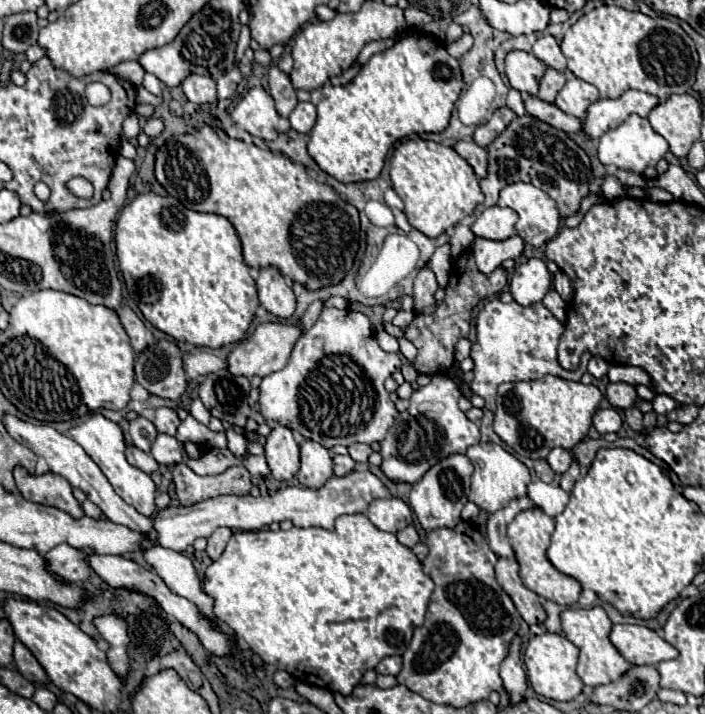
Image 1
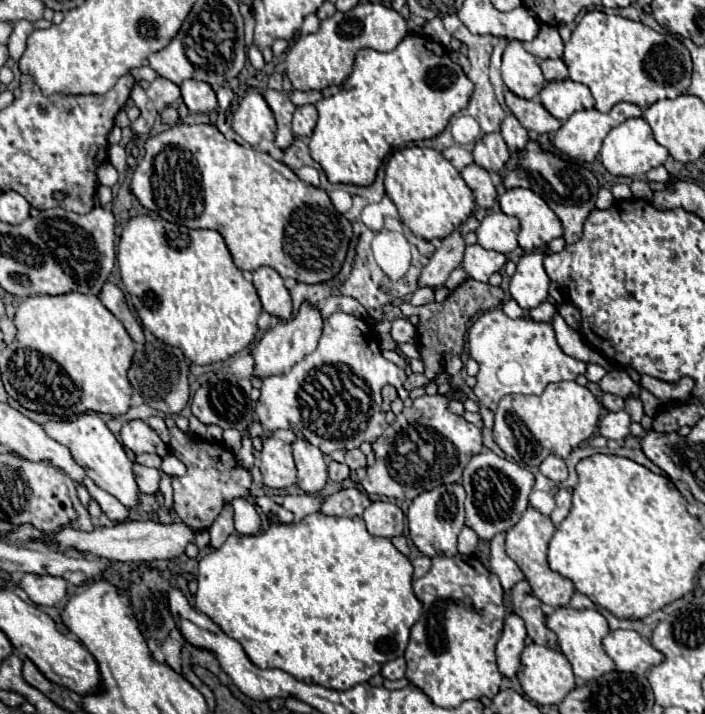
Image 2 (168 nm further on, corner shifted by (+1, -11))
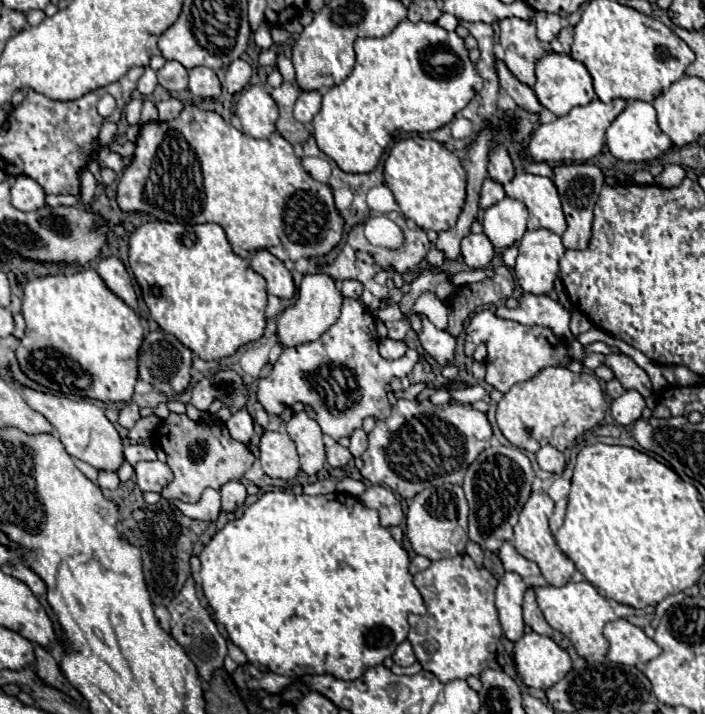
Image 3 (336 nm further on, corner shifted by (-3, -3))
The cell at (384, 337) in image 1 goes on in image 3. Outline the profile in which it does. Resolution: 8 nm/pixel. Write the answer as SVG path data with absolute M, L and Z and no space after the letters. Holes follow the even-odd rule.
M388 337L378 340L378 349L382 357L389 360L400 359L407 351L407 345L403 341L395 341Z

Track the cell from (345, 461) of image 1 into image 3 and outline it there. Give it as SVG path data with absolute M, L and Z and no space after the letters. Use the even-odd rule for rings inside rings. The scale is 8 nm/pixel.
M332 445L332 447L328 447L326 449L326 455L328 455L328 463L332 465L332 467L344 467L344 465L348 465L348 461L352 459L352 453L346 449L346 447L342 447L342 445Z

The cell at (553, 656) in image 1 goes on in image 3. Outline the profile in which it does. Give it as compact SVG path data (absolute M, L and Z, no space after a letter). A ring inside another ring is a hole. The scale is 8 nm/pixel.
M528 633L514 643L518 679L534 689L550 689L572 669L570 655L550 637Z

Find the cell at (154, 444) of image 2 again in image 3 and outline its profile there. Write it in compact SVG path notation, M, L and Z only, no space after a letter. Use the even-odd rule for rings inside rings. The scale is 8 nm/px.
M128 403L128 405L120 411L118 423L120 423L122 427L126 427L126 429L132 429L138 419L140 419L140 407L138 407L136 403Z

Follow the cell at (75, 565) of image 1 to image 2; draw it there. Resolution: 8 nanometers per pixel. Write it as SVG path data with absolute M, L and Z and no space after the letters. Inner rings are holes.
M22 575L18 587L30 597L32 603L42 607L52 607L66 597L66 581L50 575Z

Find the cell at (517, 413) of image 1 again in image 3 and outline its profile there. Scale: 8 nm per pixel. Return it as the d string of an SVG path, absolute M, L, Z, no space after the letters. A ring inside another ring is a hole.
M546 367L536 379L516 383L496 409L496 421L502 435L516 447L536 453L544 445L566 451L576 437L596 427L606 415L606 397L598 379L590 373L572 373L566 367Z

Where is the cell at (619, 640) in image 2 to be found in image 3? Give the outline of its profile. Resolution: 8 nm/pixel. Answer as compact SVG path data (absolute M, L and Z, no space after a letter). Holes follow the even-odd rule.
M626 619L612 621L604 627L604 637L610 643L608 659L622 665L640 665L648 663L660 655L660 647L636 625Z

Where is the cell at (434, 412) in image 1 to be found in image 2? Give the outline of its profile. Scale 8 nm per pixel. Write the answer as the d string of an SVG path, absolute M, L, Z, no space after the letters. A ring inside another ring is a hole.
M424 395L410 409L402 409L396 421L372 443L374 465L366 467L362 487L368 495L414 499L438 485L460 483L470 457L482 451L482 431L464 417L448 411L444 395Z

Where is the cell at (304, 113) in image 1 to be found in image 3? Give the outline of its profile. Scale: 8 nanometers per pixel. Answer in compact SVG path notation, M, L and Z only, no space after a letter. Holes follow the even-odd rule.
M302 91L294 105L294 119L300 123L310 123L314 115L320 111L322 95L320 91Z

